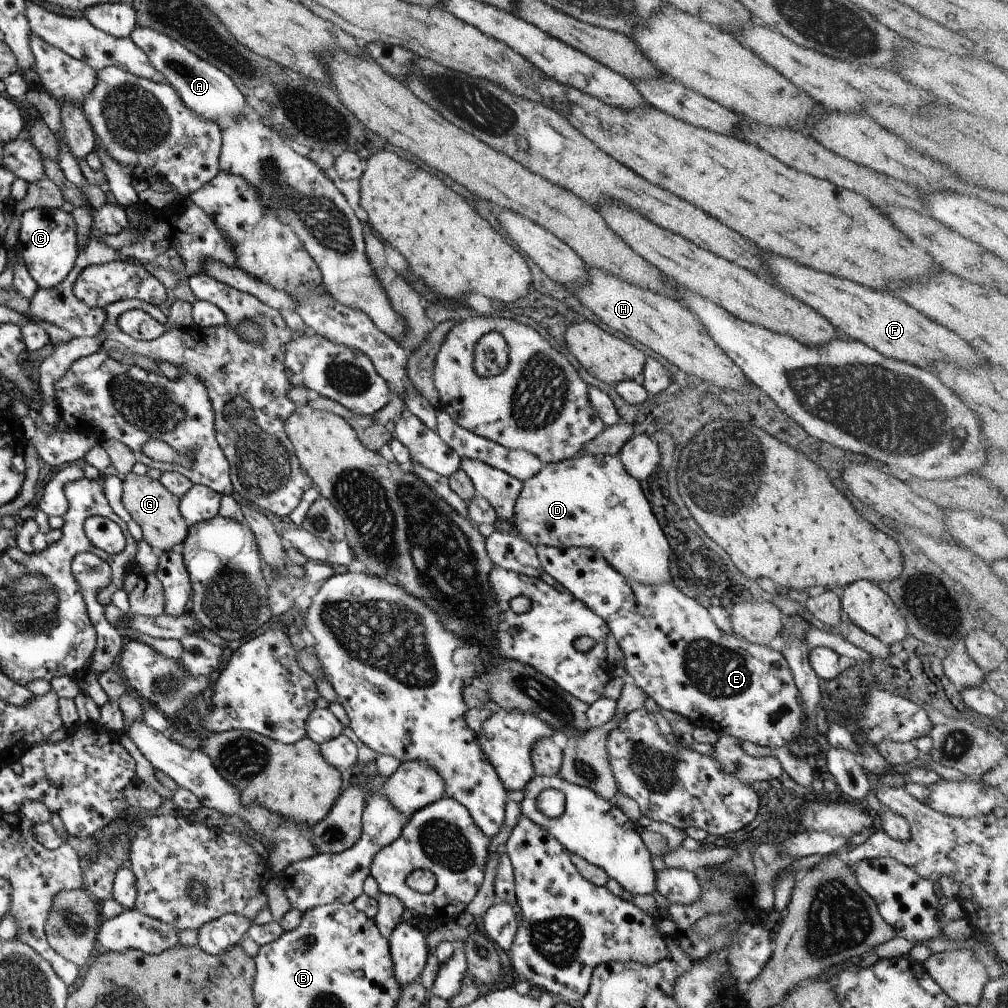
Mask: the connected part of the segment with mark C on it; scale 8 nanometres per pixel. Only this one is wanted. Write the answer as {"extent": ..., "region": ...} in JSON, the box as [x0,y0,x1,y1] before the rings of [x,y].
{"extent":[17,208,78,288],"region":[[[31,208],[20,217],[19,243],[17,249],[31,279],[38,288],[52,288],[73,268],[78,253],[73,218],[63,208]]]}

